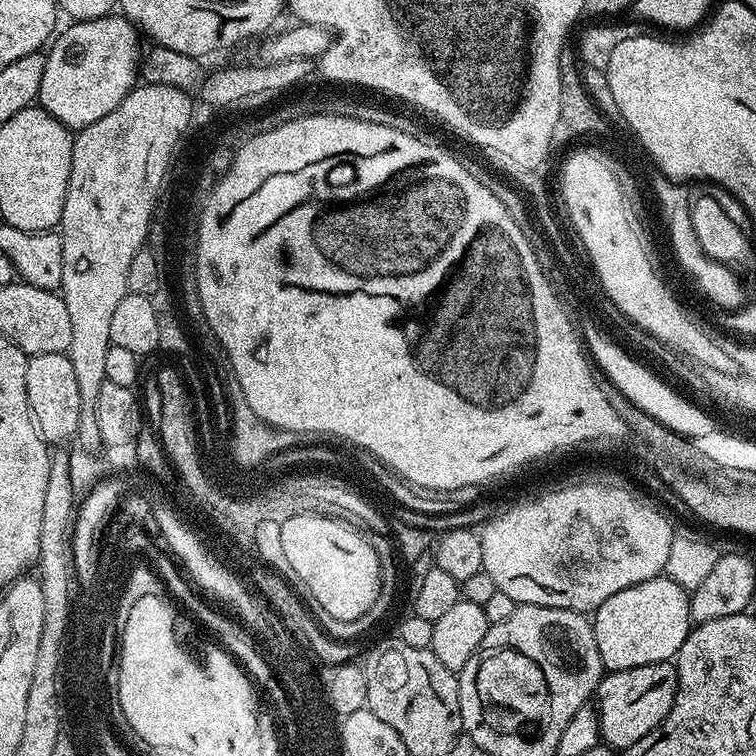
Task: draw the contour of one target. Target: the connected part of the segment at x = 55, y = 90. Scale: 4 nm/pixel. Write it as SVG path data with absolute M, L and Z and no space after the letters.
M109 14L93 20L77 20L69 25L64 33L61 31L51 41L47 49L46 70L42 70L38 104L68 129L79 130L98 122L98 118L106 118L106 114L110 114L110 110L118 107L126 98L126 94L137 87L142 59L142 36L136 25L122 14Z

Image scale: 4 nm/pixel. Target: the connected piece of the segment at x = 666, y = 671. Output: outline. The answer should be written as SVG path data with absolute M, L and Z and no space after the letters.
M672 660L608 672L594 693L600 718L601 741L613 750L623 750L646 738L646 734L653 732L666 718L666 714L670 714L677 686L678 674Z

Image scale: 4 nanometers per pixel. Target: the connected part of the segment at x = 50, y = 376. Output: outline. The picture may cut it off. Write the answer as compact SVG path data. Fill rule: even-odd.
M65 353L38 354L28 357L26 398L28 409L32 412L32 419L36 421L36 430L49 445L55 446L63 440L73 439L76 436L80 421L78 382L74 379L70 358Z

